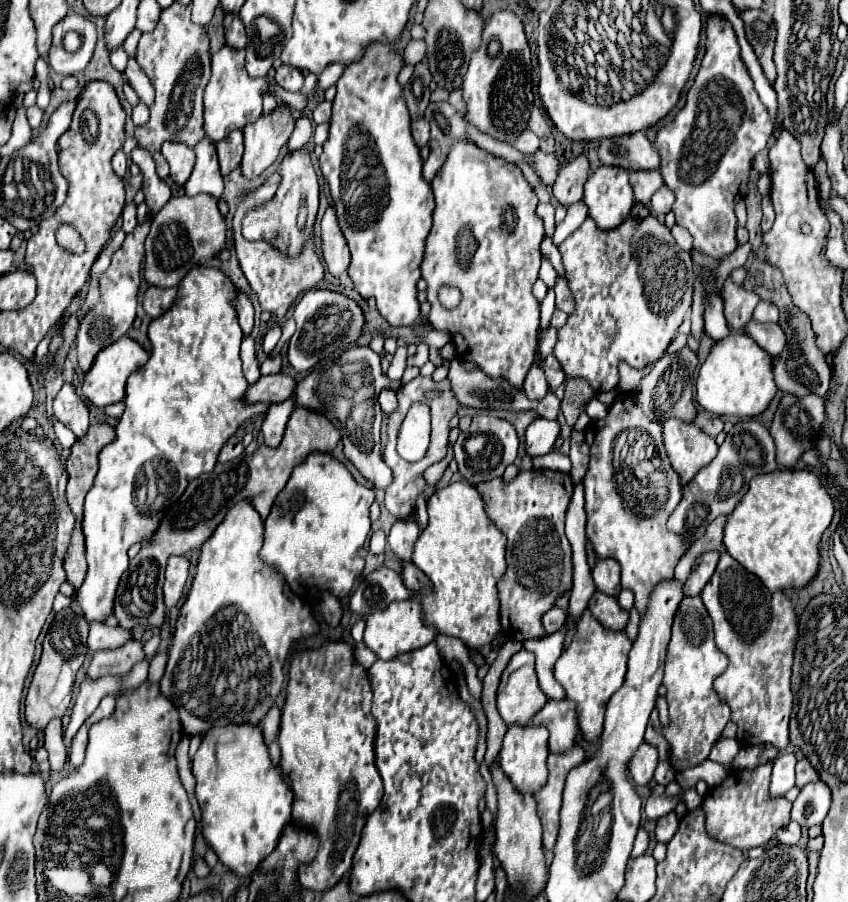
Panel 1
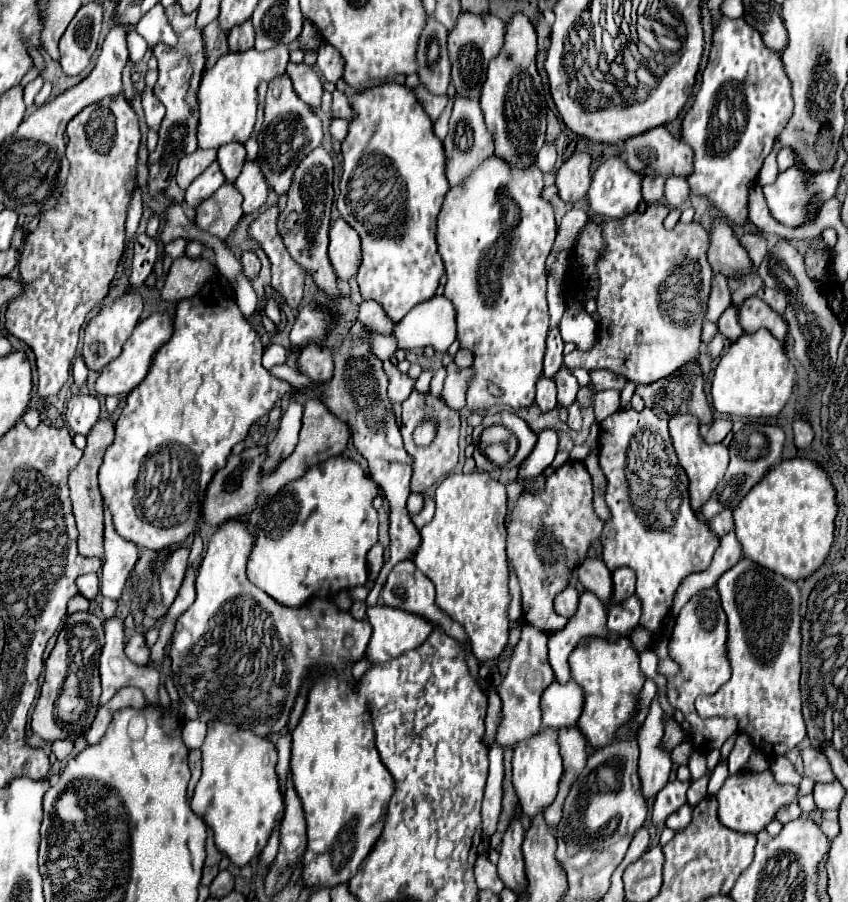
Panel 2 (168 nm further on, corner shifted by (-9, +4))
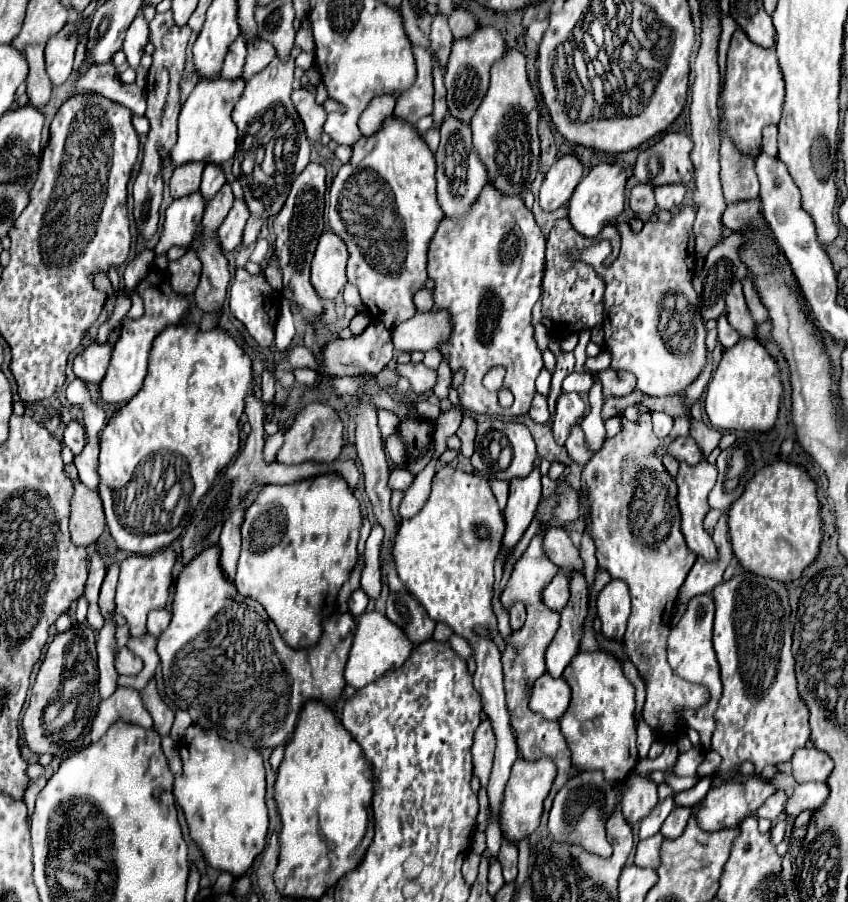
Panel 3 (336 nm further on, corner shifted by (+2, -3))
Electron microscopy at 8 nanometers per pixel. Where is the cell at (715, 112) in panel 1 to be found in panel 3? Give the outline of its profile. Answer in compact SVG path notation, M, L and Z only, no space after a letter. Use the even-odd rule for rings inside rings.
M741 29L735 31L729 53L727 53L727 81L725 81L725 121L721 121L721 133L727 133L735 139L741 151L757 157L761 153L761 133L765 125L779 123L783 99L785 99L785 83L783 73L777 65L775 49L763 49L755 45Z

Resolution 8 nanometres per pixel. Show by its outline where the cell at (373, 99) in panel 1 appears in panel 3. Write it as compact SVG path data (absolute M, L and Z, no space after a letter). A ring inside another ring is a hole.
M391 117L385 121L383 129L377 131L375 135L371 137L361 137L355 147L353 147L353 157L347 165L343 165L337 173L337 177L333 179L333 185L331 185L331 207L329 207L329 225L331 229L343 237L343 241L347 243L349 247L349 263L347 263L347 279L351 283L355 283L359 287L359 293L361 293L361 301L365 305L365 311L379 323L383 323L387 329L395 327L397 323L403 323L407 321L413 313L415 313L415 305L413 305L413 295L423 287L425 279L427 279L427 251L429 251L429 243L439 227L443 219L443 211L437 203L437 195L435 195L435 155L429 151L429 147L425 145L425 141L421 139L421 135L415 131L415 127L411 127L409 123L403 123L399 121L397 117Z

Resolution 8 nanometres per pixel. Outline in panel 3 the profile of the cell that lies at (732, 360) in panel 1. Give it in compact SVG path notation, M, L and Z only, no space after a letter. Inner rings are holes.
M741 339L731 349L725 349L719 367L715 369L705 397L705 411L711 425L719 431L769 431L773 429L781 403L781 373L775 359L757 339Z

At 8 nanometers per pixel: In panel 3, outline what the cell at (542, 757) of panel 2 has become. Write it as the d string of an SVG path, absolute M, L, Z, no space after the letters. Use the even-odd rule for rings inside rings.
M519 757L515 761L511 769L511 777L503 793L503 809L499 811L501 831L507 833L511 841L519 843L521 839L529 837L539 827L539 819L543 813L543 799L547 797L553 779L555 779L555 763L549 757L541 757L537 761L523 761Z

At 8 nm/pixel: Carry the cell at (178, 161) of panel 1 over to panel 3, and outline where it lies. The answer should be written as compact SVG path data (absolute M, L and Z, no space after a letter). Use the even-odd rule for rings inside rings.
M181 165L175 167L171 179L169 179L169 191L173 199L191 195L195 191L199 191L199 183L201 183L201 173L203 173L203 165Z

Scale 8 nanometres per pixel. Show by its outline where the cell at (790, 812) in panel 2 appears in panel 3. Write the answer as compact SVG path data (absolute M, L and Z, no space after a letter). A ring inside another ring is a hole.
M777 791L777 793L773 793L773 795L765 801L765 805L759 807L757 817L763 817L763 819L769 819L769 821L775 821L775 819L783 813L783 809L785 809L785 801L787 801L785 791Z

